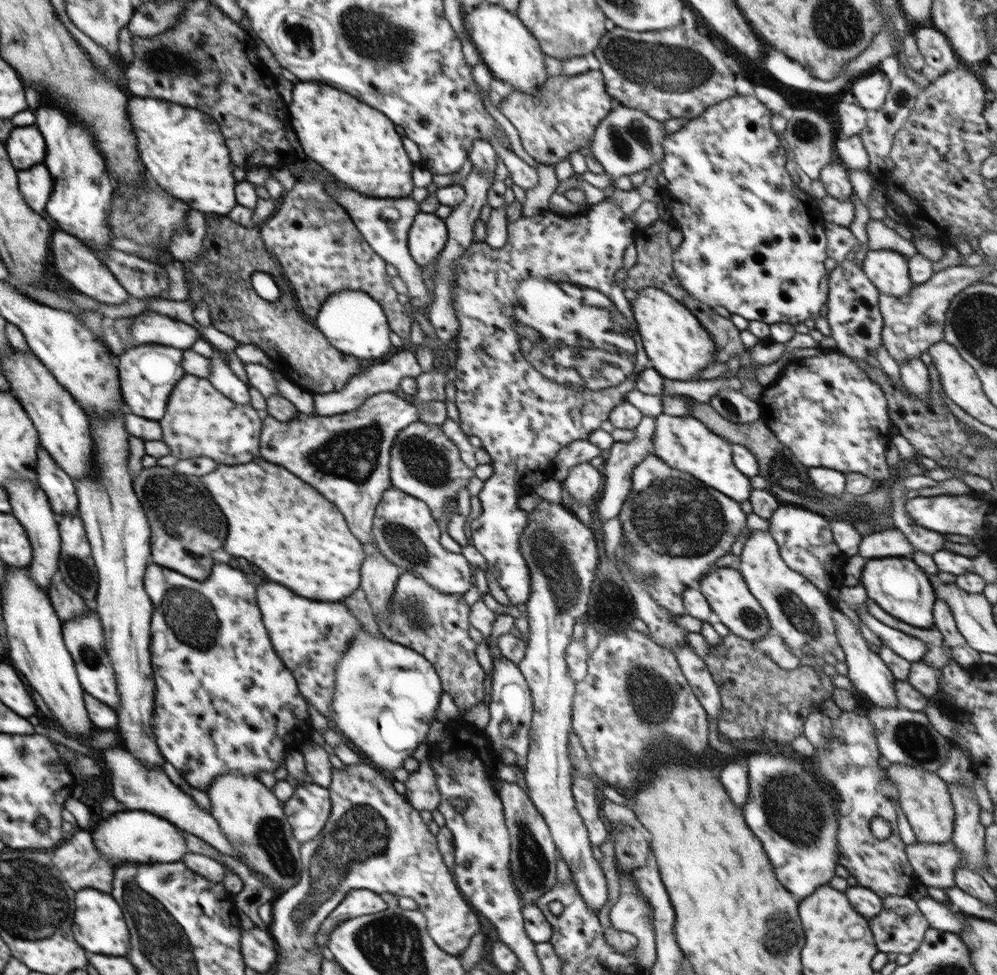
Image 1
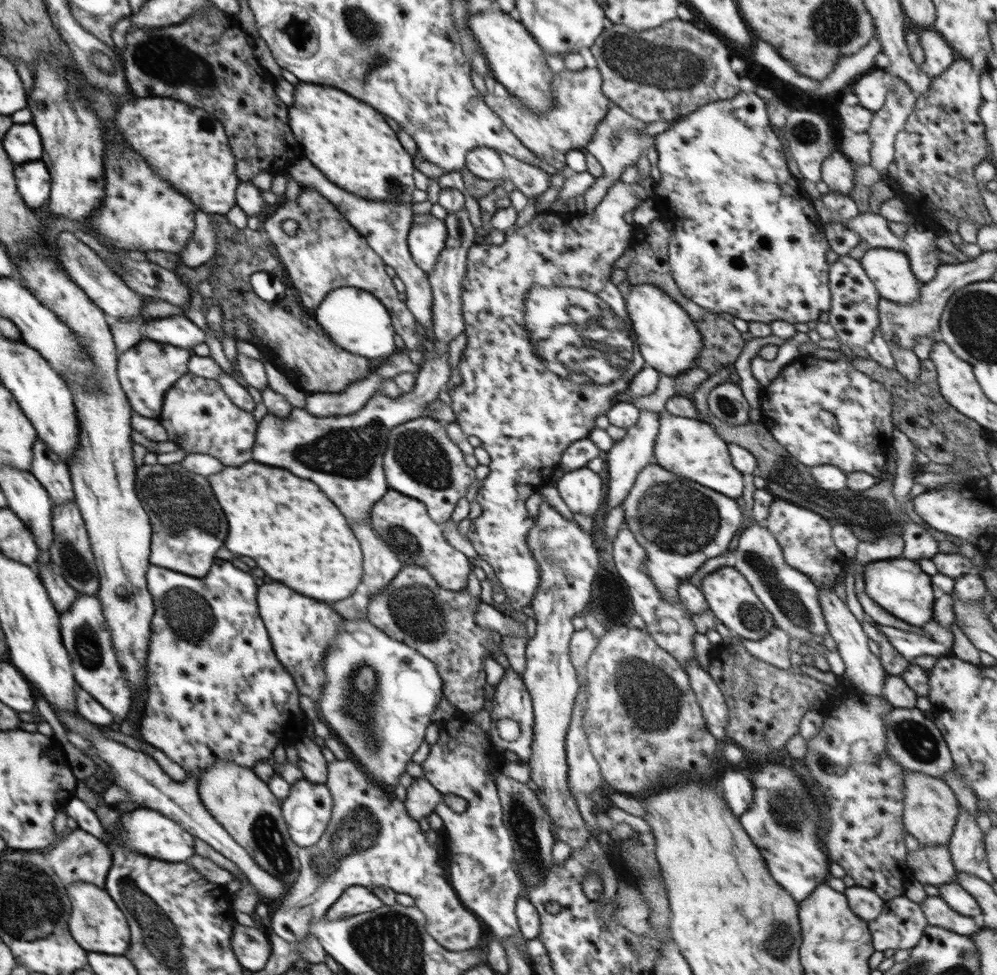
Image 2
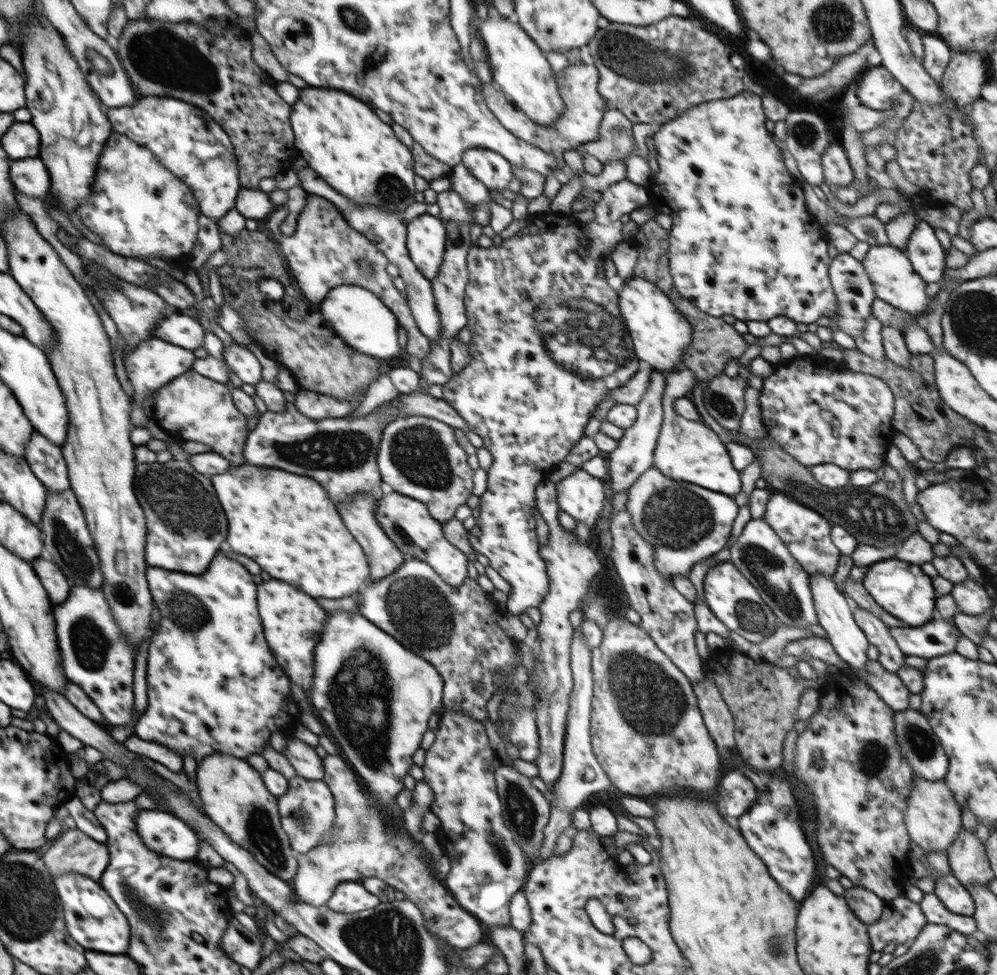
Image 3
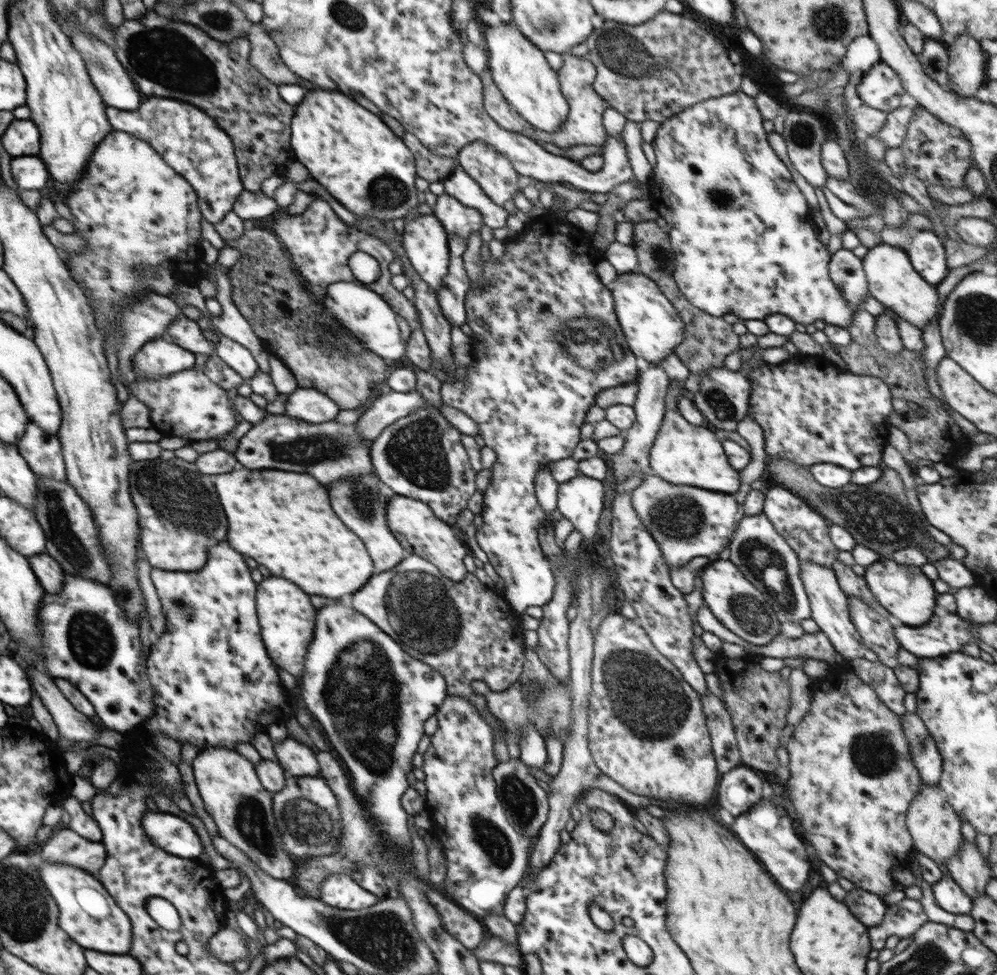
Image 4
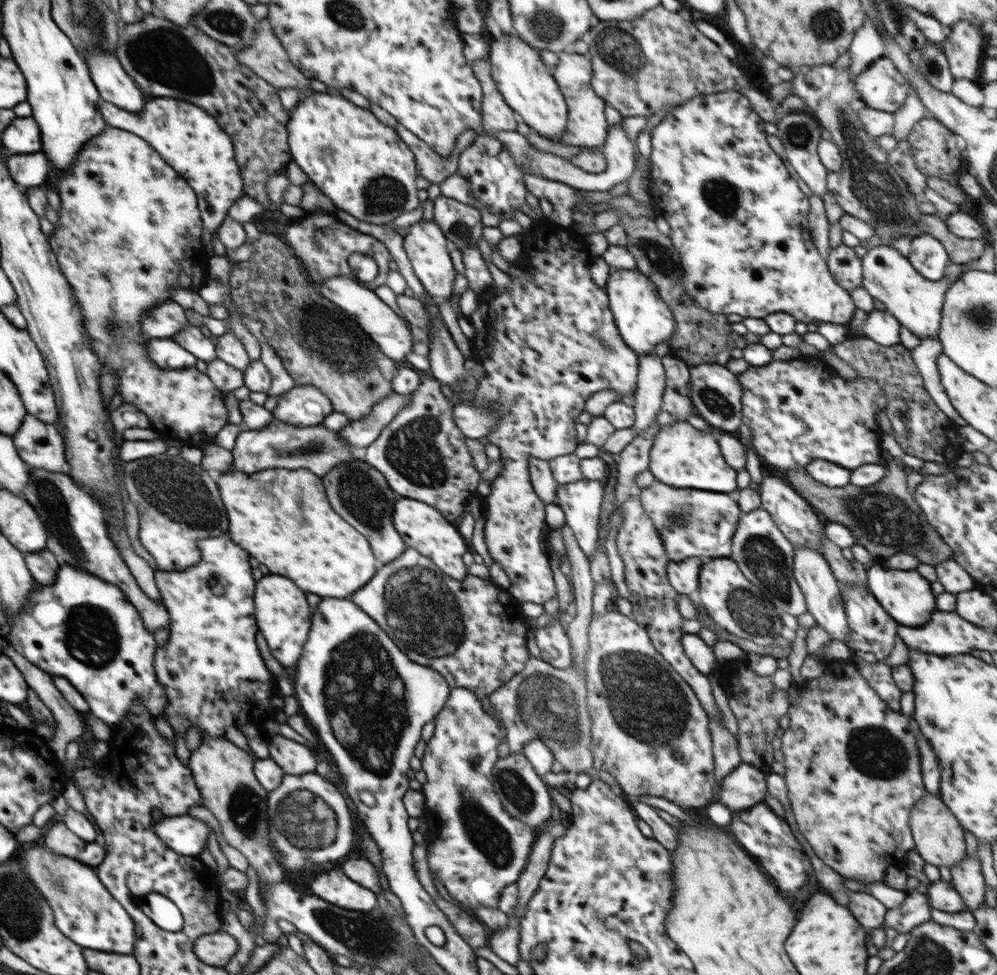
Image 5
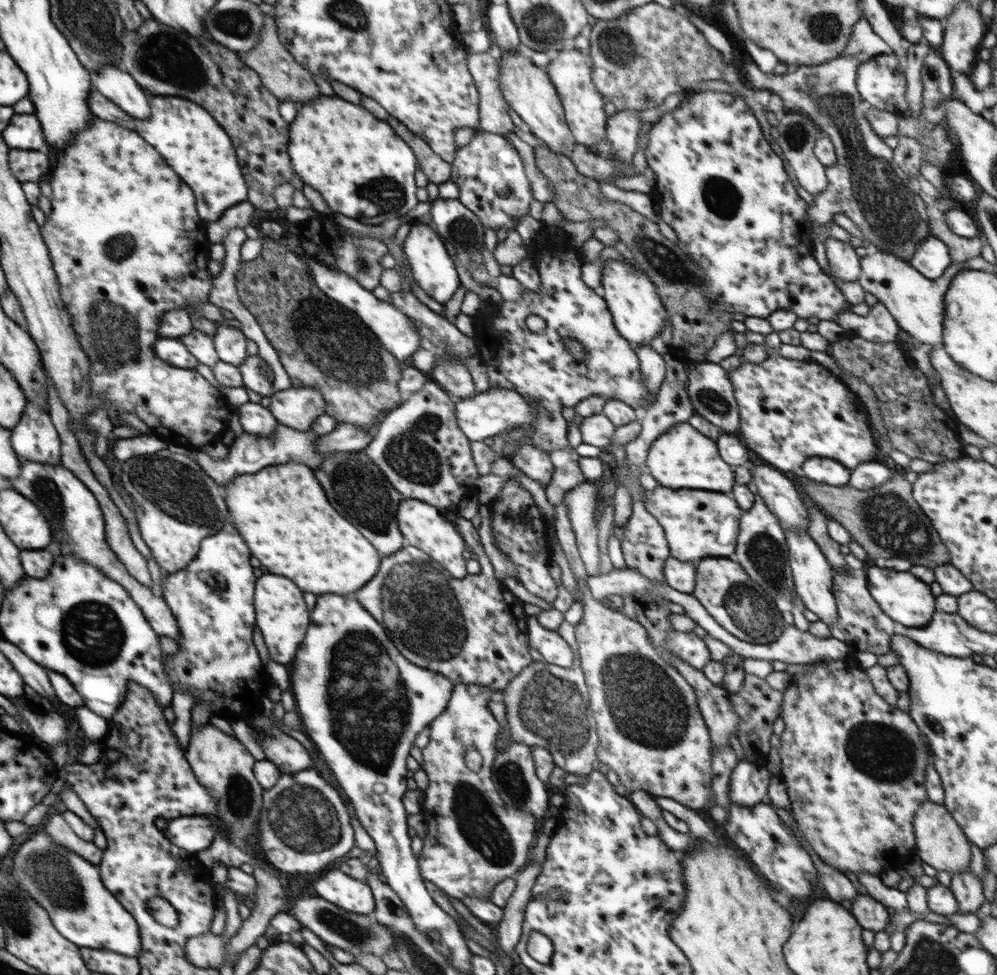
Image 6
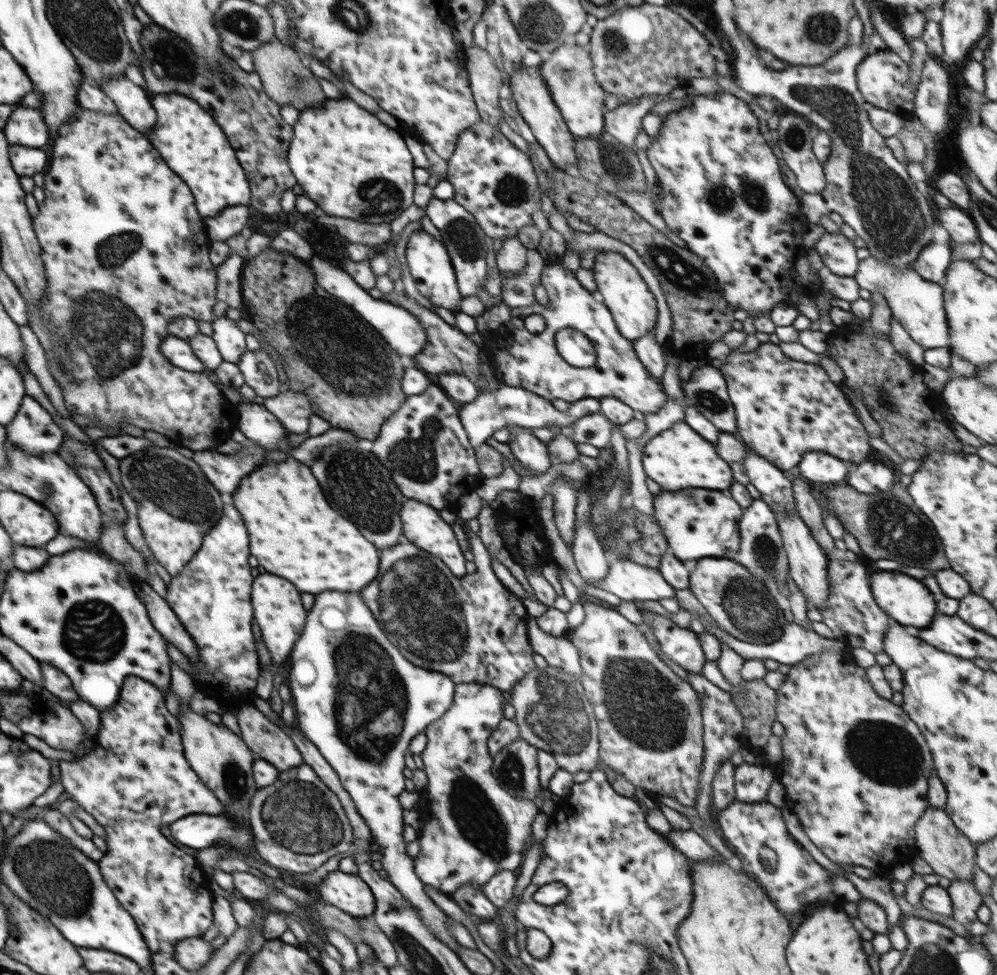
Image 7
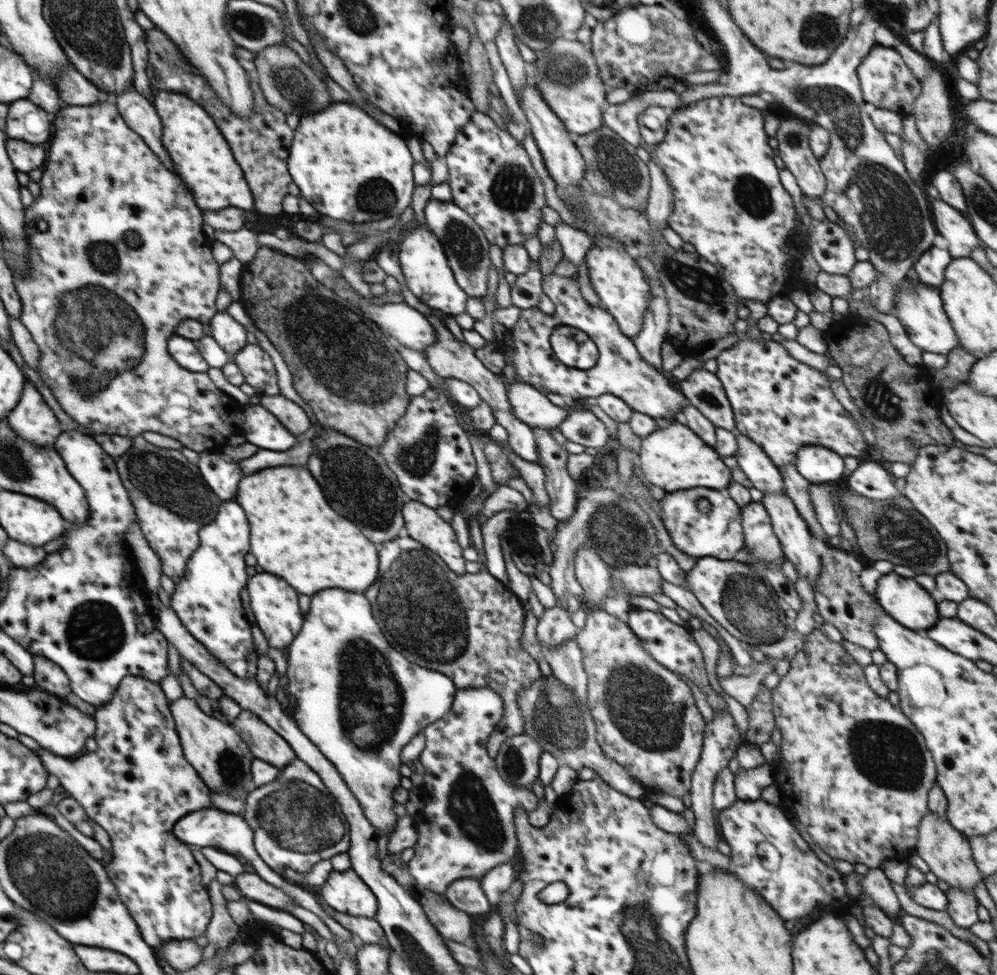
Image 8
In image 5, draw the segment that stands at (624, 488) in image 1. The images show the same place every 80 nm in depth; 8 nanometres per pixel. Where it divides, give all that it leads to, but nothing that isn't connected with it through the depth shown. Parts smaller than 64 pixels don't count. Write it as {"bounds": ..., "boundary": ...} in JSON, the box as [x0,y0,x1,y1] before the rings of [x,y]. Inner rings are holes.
{"bounds":[632,353,666,436],"boundary":[[[654,353],[641,355],[637,372],[637,389],[632,398],[636,436],[642,435],[660,414],[666,381],[661,358]]]}

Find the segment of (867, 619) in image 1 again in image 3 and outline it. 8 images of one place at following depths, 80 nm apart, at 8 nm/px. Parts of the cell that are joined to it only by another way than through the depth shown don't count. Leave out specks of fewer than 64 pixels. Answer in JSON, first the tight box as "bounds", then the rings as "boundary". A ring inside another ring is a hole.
{"bounds":[889,615,961,659],"boundary":[[[936,615],[932,620],[922,626],[889,627],[889,633],[896,641],[898,648],[905,654],[906,658],[922,657],[930,659],[954,652],[956,642],[961,632],[952,619],[947,621],[939,615]]]}

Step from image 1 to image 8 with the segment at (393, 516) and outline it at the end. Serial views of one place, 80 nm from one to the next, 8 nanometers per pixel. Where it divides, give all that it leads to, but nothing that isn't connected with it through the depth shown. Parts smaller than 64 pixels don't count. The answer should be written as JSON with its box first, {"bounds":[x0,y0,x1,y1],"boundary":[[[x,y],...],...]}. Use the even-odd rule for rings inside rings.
{"bounds":[402,501,466,573],"boundary":[[[418,501],[407,502],[402,509],[405,522],[404,536],[412,538],[435,553],[449,566],[449,572],[466,573],[466,559],[452,525]]]}

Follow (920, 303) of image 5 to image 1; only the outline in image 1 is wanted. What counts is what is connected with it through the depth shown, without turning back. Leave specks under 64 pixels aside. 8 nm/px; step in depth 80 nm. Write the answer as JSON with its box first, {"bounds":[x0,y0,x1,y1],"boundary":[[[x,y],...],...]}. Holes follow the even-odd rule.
{"bounds":[862,249,914,297],"boundary":[[[870,249],[866,253],[862,270],[880,293],[901,297],[914,286],[908,276],[907,259],[893,250]]]}

